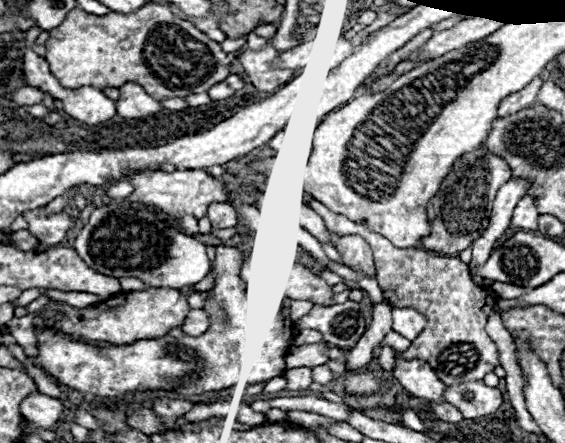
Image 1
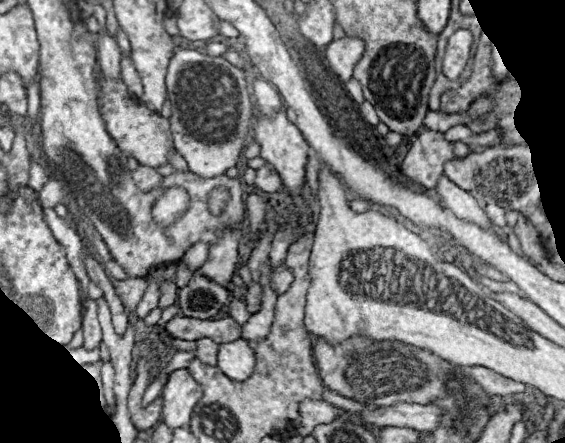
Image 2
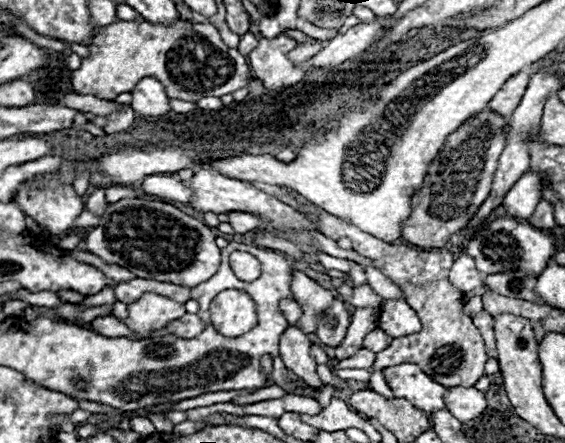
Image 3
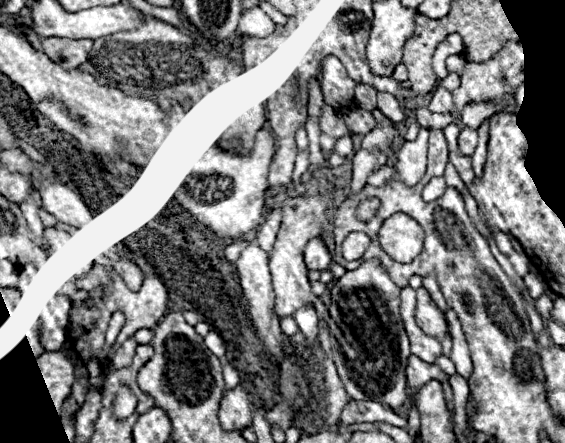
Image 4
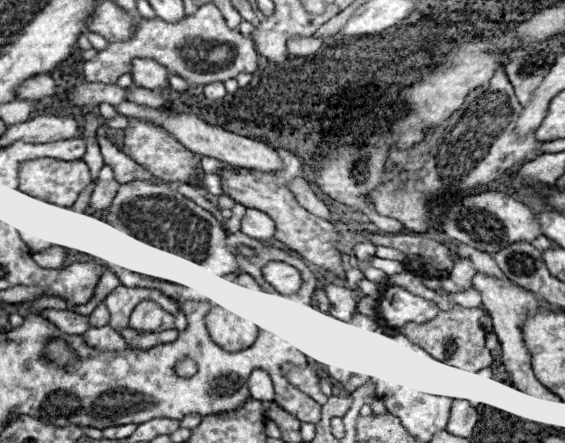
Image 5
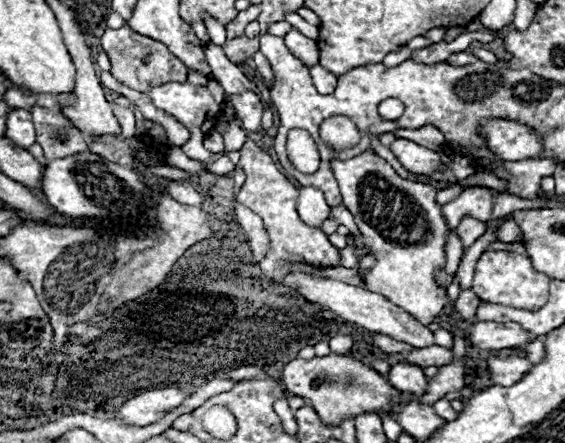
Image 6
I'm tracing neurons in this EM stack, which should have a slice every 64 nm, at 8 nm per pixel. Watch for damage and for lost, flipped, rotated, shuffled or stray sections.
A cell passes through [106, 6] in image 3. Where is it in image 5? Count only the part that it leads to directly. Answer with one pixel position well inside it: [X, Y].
[127, 1]

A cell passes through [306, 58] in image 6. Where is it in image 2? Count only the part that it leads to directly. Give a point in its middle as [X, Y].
[91, 329]

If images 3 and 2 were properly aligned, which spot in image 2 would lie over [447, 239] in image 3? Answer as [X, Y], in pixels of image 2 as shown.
[335, 383]

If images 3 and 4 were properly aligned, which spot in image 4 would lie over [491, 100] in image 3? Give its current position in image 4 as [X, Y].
[86, 64]

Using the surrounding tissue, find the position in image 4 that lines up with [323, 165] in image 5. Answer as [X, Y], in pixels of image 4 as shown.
[227, 220]

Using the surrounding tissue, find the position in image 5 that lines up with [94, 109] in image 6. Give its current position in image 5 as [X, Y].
[490, 290]

